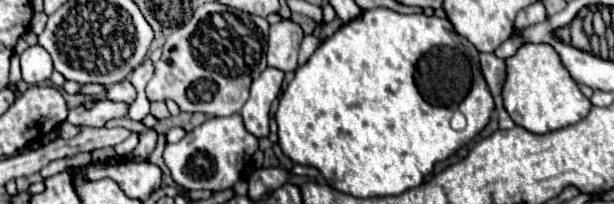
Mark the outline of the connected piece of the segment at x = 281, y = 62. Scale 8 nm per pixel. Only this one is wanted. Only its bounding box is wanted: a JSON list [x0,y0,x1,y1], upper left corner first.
[268,19,304,73]

